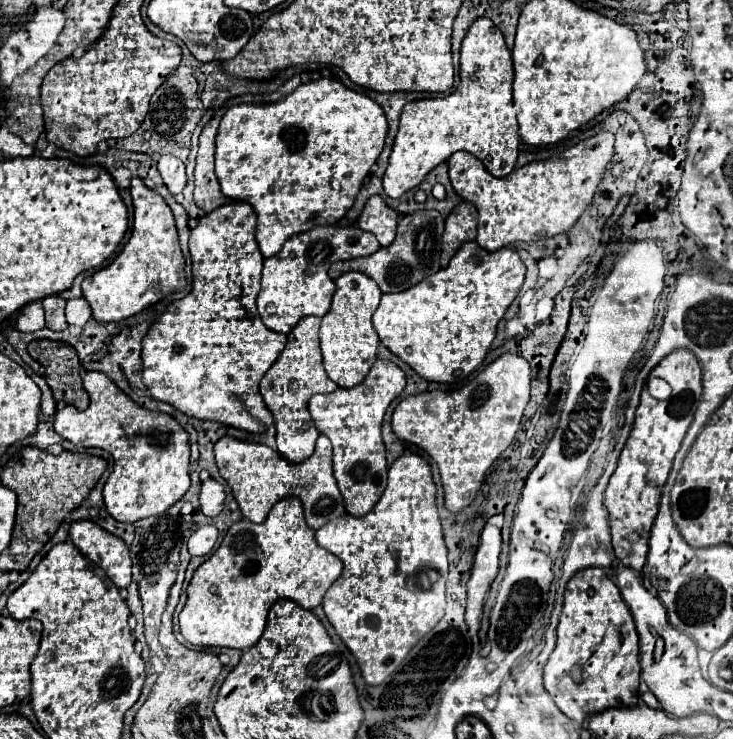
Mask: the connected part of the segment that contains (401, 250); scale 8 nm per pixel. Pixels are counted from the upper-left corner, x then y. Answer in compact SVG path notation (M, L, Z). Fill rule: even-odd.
M419 210L413 214L407 214L399 220L397 238L391 246L379 248L371 256L353 258L347 262L335 262L329 268L329 276L335 280L345 272L359 270L367 276L371 276L383 294L403 292L417 282L425 280L427 276L435 274L439 270L439 258L441 258L441 236L443 236L443 216L437 210Z

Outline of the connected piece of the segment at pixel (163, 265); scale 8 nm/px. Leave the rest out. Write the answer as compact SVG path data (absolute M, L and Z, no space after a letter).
M133 178L129 190L135 208L129 242L109 266L83 280L83 296L93 310L93 318L103 324L129 318L167 294L185 288L185 260L179 248L171 208L157 192L149 190L141 178Z

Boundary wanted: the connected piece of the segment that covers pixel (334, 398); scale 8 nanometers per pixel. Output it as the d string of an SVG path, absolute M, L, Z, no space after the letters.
M377 360L367 378L353 388L337 388L329 394L317 394L309 400L311 418L321 434L333 444L333 474L351 516L365 516L381 498L387 486L385 444L381 440L381 422L387 406L403 392L405 374L393 362Z

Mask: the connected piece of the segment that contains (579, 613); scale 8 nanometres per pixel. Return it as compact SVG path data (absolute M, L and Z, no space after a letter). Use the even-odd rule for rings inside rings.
M585 568L577 572L565 590L561 622L557 626L557 646L545 666L545 688L571 720L583 722L591 714L607 708L625 708L637 704L639 696L639 636L633 616L623 602L619 588L603 568Z

